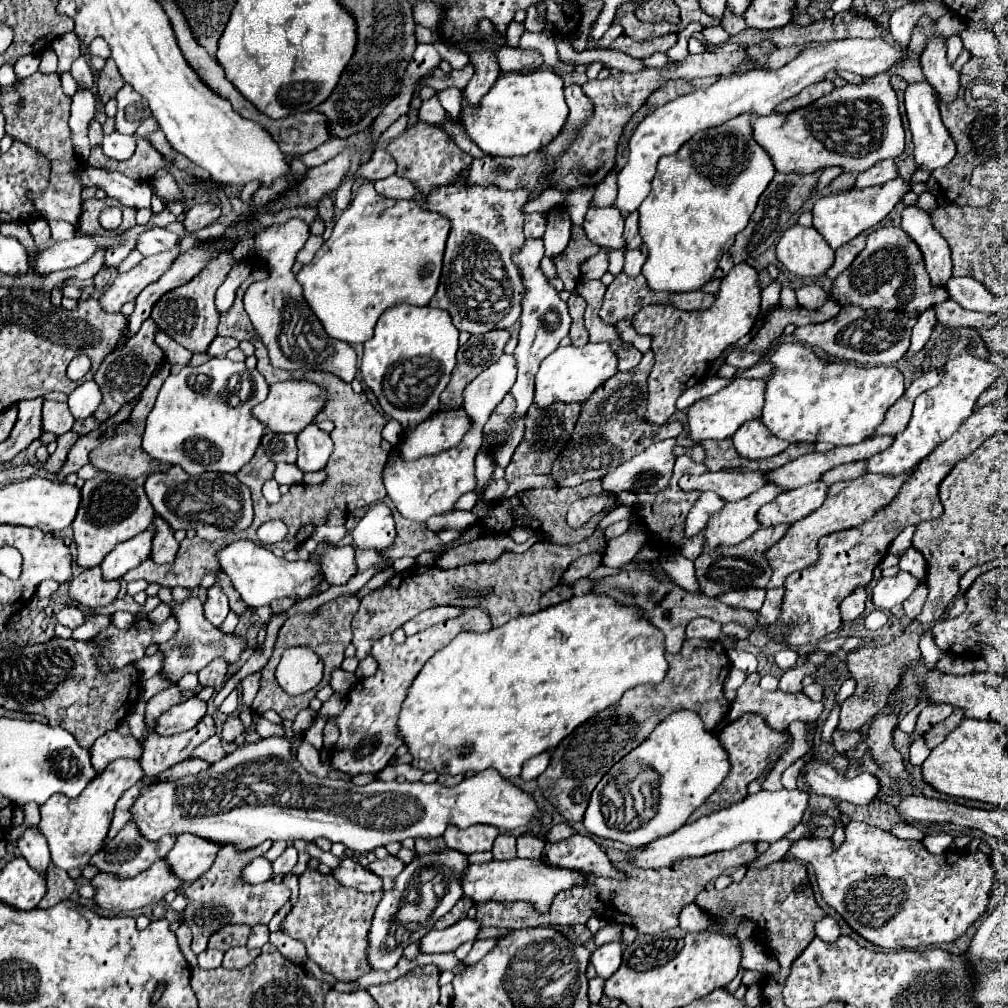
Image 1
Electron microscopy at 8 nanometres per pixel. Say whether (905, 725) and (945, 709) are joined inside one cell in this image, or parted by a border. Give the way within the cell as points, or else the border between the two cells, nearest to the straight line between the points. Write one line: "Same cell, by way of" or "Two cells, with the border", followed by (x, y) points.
Two cells, with the border (912, 734), (915, 731), (917, 725), (917, 718), (919, 718), (921, 710), (923, 710), (923, 708), (927, 708), (927, 706), (930, 705), (930, 703)

